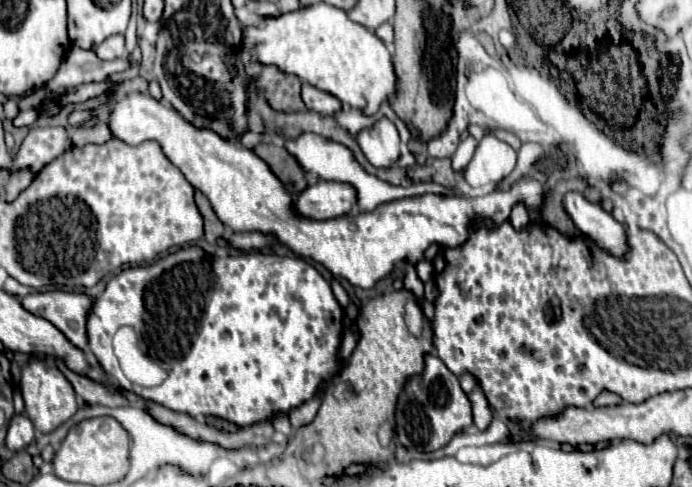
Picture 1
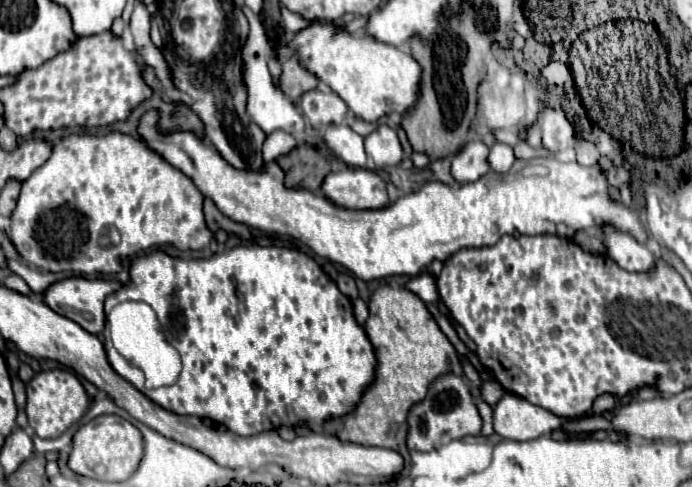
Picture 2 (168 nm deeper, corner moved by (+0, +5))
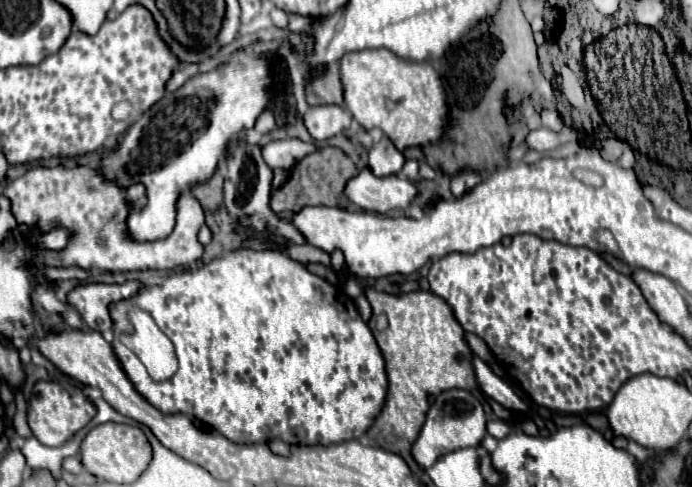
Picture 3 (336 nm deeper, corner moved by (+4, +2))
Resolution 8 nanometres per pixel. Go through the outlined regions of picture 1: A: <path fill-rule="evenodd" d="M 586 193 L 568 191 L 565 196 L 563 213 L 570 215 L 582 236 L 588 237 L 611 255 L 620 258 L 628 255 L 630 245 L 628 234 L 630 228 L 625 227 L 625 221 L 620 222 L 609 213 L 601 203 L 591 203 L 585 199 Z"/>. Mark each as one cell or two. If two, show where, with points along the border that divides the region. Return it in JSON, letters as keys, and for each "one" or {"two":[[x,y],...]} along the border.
{"A":"one"}

